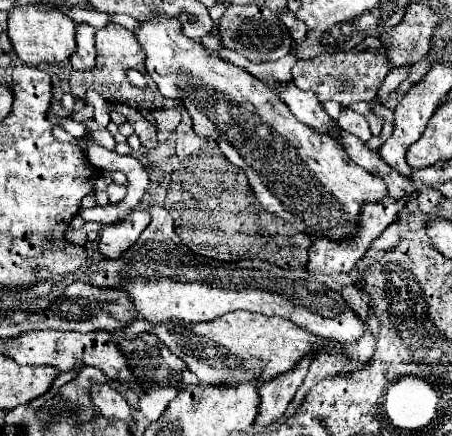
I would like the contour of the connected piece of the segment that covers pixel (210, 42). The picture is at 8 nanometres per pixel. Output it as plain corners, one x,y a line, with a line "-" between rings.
215,30
211,34
205,35
201,39
201,44
210,51
220,51
225,48
223,44
221,44
221,36
218,30

